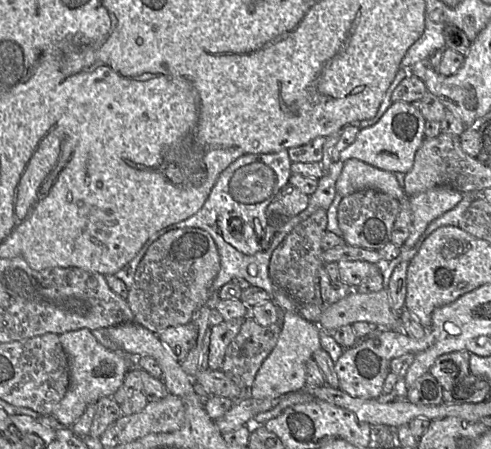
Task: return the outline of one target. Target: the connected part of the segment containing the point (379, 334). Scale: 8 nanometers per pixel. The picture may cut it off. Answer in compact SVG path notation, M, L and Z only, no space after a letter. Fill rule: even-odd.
M429 329L421 339L410 338L400 331L374 331L364 339L343 351L335 362L334 368L338 377L338 388L351 397L377 399L383 393L384 381L390 372L392 359L404 354L418 354L433 343L432 329Z

